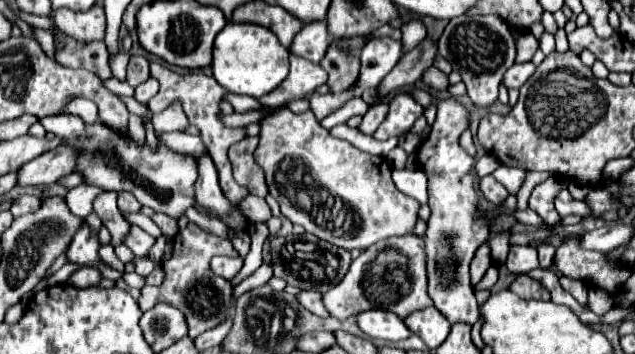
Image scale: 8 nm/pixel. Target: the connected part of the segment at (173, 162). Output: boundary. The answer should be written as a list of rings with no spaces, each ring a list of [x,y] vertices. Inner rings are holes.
[[[77,114],[45,116],[43,126],[61,138],[61,146],[69,146],[77,152],[73,172],[83,178],[85,184],[101,190],[125,190],[139,198],[141,206],[149,206],[155,212],[163,212],[171,218],[183,218],[187,208],[195,206],[195,182],[197,182],[197,158],[179,154],[157,140],[157,146],[149,146],[145,140],[139,144],[129,132],[119,132],[103,122],[85,122]]]

